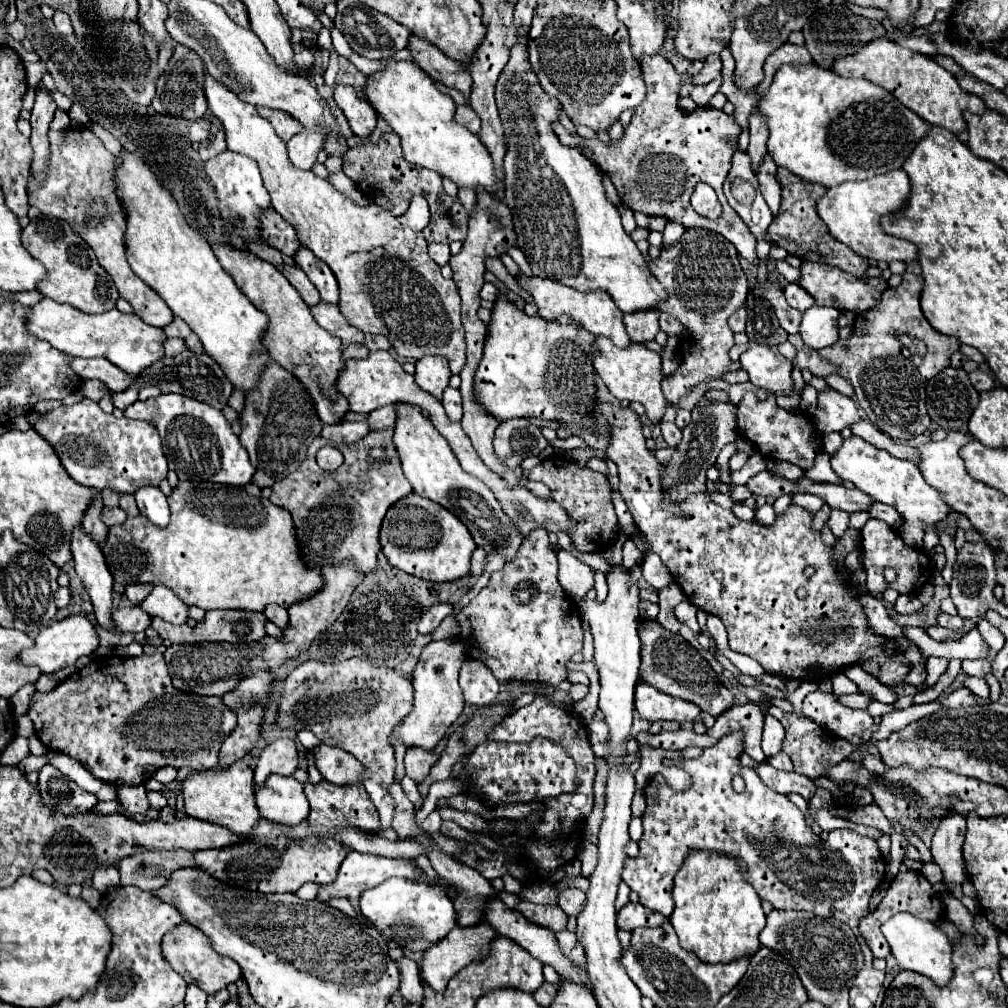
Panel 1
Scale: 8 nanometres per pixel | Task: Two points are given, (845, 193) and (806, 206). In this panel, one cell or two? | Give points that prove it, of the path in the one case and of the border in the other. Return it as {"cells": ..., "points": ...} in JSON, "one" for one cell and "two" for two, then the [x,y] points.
{"cells":"two","points":[[827,189],[826,194],[816,204],[820,218],[823,220],[823,223],[826,223],[830,234],[836,240],[846,244],[856,254],[869,259]]}

